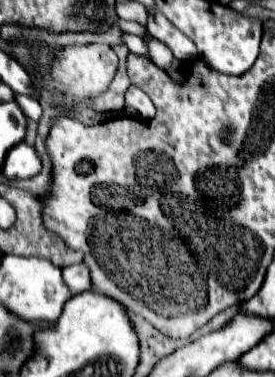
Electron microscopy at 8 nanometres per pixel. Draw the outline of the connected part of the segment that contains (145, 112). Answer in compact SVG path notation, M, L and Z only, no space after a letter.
M133 85L125 93L125 107L135 107L143 119L151 119L155 115L155 107L153 107L151 99Z

